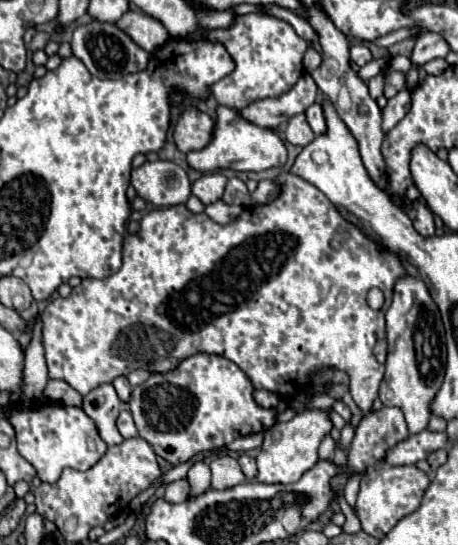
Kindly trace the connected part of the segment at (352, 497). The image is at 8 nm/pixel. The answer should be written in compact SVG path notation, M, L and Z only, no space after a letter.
M353 477L353 479L345 485L345 501L351 505L351 509L355 509L357 493L359 493L359 477Z

